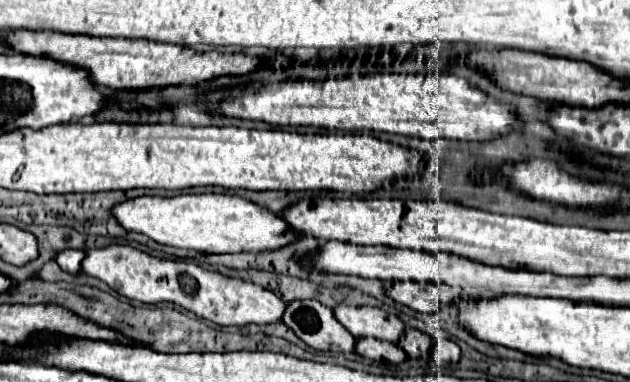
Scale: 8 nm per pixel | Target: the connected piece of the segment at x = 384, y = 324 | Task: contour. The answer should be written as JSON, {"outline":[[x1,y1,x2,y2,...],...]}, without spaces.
{"outline":[[337,305,333,309,335,319,353,335,353,337,375,337,383,341,397,343,405,331,403,321,379,307,351,307]]}

